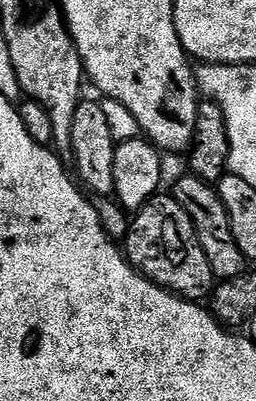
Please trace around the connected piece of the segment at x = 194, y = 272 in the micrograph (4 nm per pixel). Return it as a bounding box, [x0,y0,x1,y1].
[123,194,215,301]

